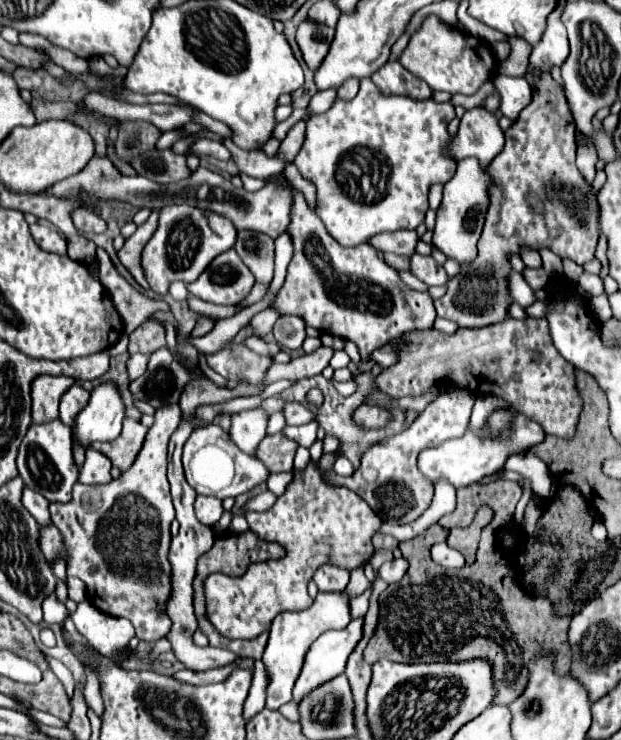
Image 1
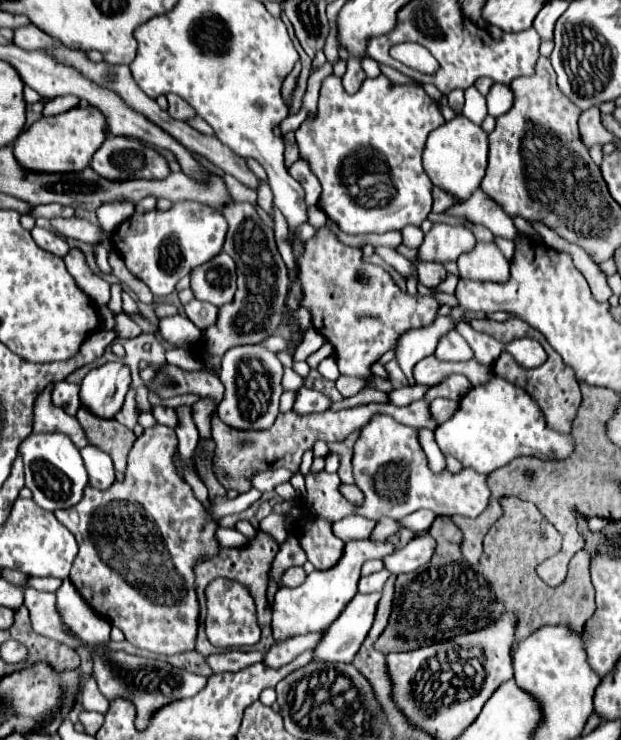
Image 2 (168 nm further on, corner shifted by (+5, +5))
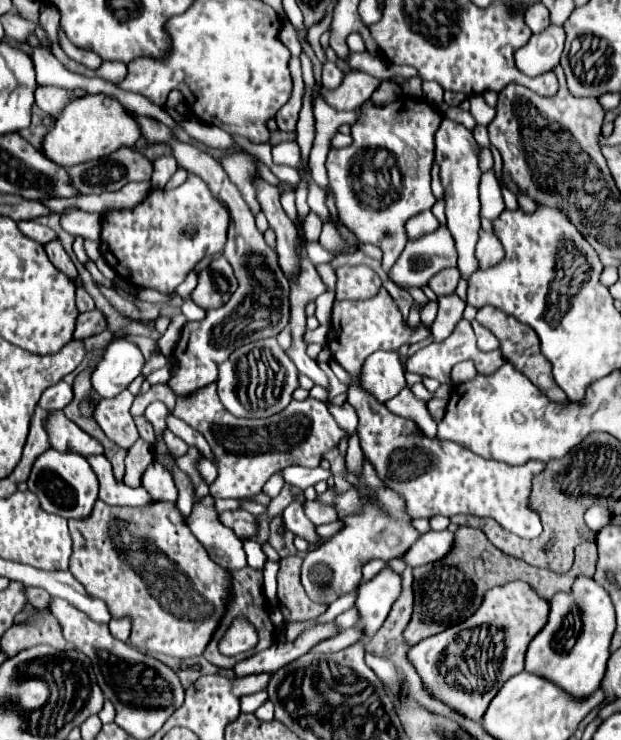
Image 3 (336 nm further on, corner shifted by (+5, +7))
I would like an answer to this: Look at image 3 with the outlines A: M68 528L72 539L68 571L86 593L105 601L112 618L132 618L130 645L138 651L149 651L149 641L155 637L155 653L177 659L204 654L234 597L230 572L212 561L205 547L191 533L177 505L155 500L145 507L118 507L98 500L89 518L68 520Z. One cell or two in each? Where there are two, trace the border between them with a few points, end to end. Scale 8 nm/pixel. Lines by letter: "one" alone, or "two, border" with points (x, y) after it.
A: one

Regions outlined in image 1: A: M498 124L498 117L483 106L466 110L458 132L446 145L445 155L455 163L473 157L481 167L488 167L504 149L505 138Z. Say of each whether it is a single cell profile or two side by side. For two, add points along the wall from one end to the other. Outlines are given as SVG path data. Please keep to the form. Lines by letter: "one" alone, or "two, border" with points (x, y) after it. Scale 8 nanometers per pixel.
A: one

